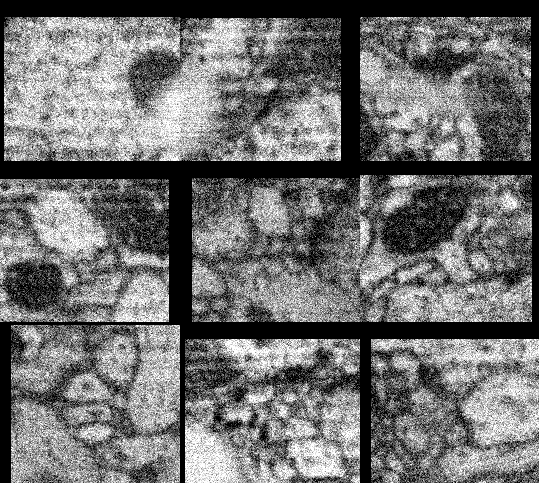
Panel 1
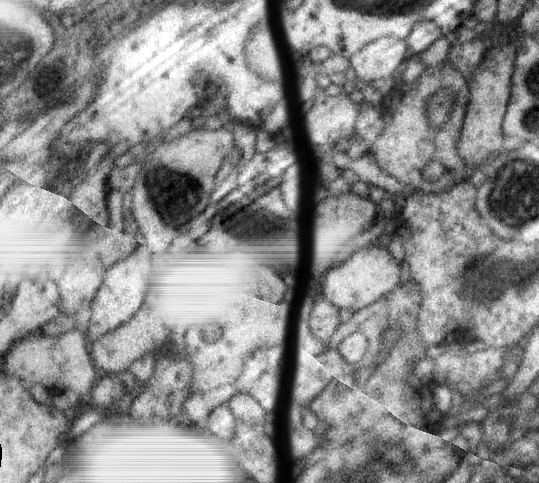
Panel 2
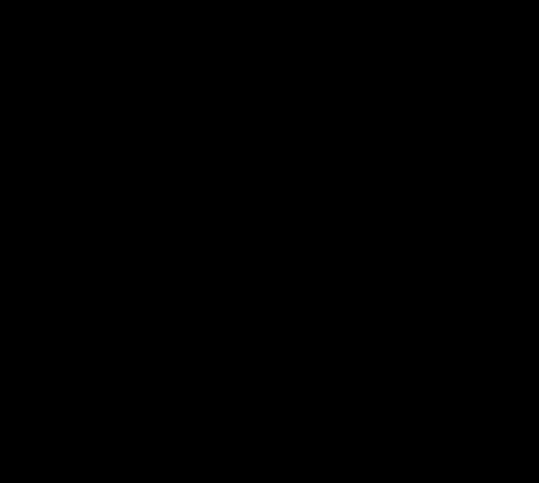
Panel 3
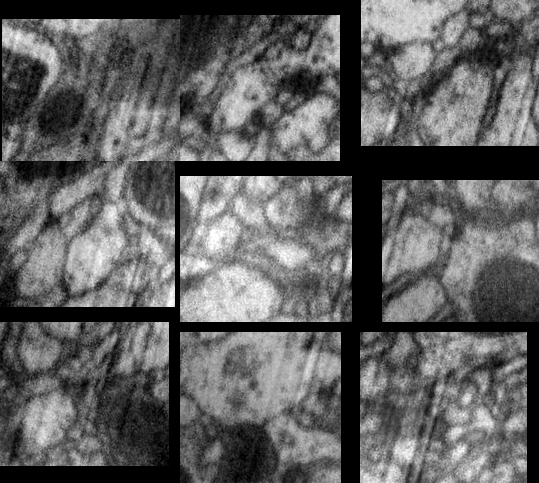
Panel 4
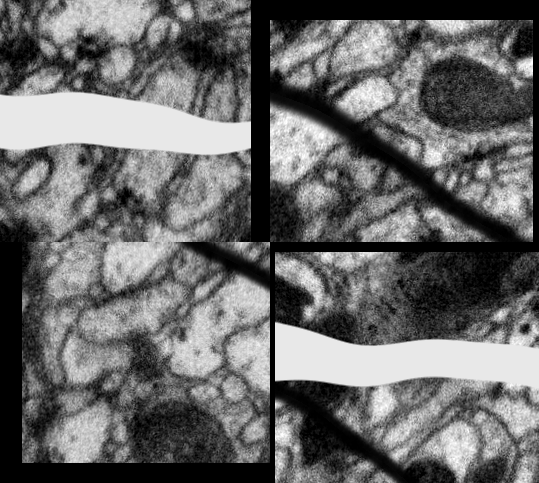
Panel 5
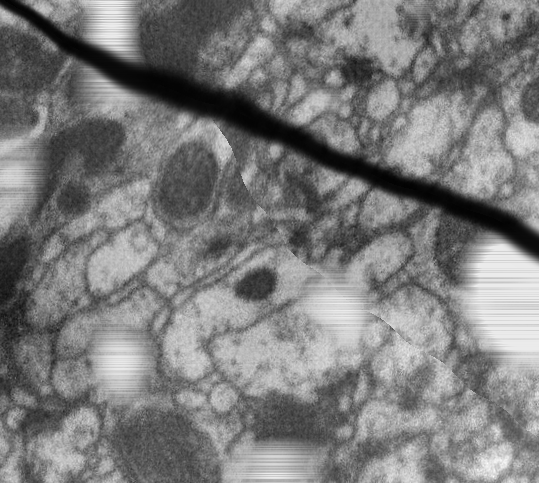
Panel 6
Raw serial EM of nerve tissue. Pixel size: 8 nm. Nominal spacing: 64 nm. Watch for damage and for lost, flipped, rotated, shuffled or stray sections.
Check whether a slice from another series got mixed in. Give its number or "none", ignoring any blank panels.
1

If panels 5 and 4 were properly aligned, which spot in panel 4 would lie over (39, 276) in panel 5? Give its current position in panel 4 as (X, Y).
(2, 278)

